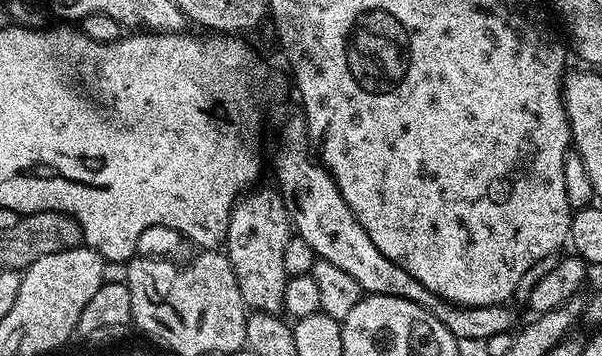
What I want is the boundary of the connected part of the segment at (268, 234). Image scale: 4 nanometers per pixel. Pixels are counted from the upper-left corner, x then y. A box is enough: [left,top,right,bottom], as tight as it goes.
[223,188,291,313]

